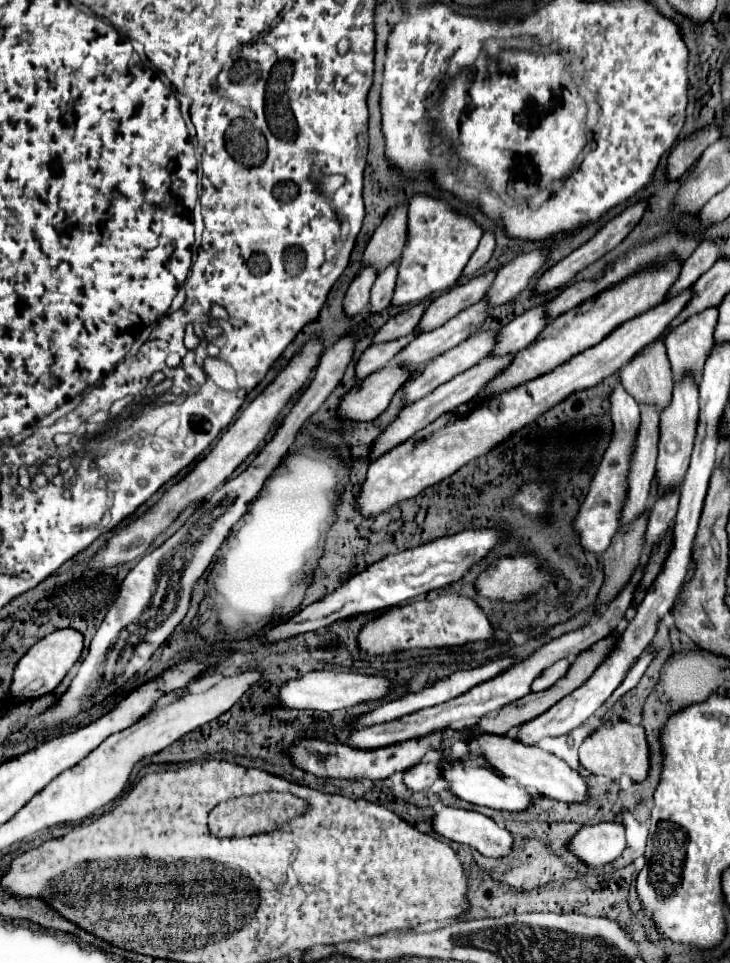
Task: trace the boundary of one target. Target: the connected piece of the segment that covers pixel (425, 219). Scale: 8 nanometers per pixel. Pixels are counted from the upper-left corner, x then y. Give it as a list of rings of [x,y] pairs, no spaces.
[[[417,194],[409,202],[407,214],[407,244],[403,248],[399,268],[397,268],[397,284],[391,306],[419,304],[437,292],[447,292],[457,284],[461,270],[467,260],[475,252],[483,230],[463,214],[455,214],[443,200],[435,200],[431,196]]]

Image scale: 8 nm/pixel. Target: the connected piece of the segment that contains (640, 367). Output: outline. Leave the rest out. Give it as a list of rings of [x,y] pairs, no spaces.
[[[657,344],[653,352],[635,356],[631,362],[621,366],[621,384],[639,406],[649,404],[659,412],[667,408],[673,396],[673,374],[665,356],[665,344]]]

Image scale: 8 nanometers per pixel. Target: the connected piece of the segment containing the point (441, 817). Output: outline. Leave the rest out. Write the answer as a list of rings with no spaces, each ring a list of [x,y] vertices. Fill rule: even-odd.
[[[445,806],[433,816],[433,828],[441,836],[467,844],[489,858],[505,858],[513,850],[513,834],[473,810]]]

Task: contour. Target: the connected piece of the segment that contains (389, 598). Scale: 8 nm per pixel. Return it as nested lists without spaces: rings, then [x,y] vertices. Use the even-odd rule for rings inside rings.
[[[465,530],[465,532],[453,534],[453,536],[435,540],[433,544],[423,544],[423,546],[405,550],[397,556],[387,556],[385,560],[379,560],[377,564],[373,564],[373,568],[367,568],[365,572],[353,576],[353,580],[341,584],[341,588],[331,592],[327,598],[307,606],[297,616],[289,618],[287,622],[273,628],[263,640],[279,642],[279,640],[285,640],[285,638],[291,638],[297,634],[321,630],[321,628],[333,624],[335,620],[343,620],[343,618],[349,618],[359,612],[387,610],[399,602],[425,594],[433,588],[451,584],[451,582],[459,580],[471,568],[471,564],[475,564],[479,558],[483,558],[497,542],[499,542],[497,530]],[[427,570],[433,570],[433,572],[425,576]]]

